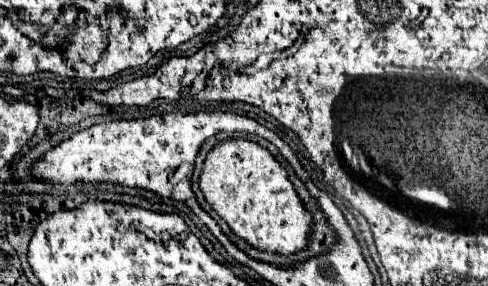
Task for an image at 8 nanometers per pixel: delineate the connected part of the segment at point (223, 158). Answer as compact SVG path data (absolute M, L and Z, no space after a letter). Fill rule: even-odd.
M231 138L215 144L205 156L199 188L233 234L249 246L283 256L297 254L309 246L313 216L295 192L287 170L261 144L249 138Z

